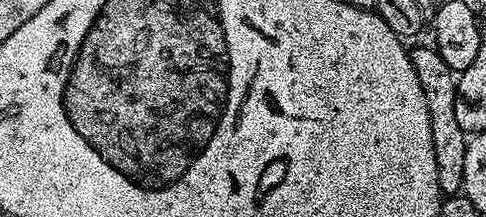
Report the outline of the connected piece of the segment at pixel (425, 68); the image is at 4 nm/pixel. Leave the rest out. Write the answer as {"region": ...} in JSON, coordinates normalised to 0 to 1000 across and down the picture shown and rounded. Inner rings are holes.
{"region":[[[885,203],[862,207],[844,230],[850,327],[858,327],[858,382],[866,382],[866,419],[874,438],[874,493],[883,493],[883,585],[891,585],[891,714],[899,733],[899,843],[905,894],[936,899],[951,876],[957,783],[957,705],[963,618],[955,613],[949,567],[940,567],[940,456],[944,452],[944,364],[940,341],[907,272],[907,253]]]}

